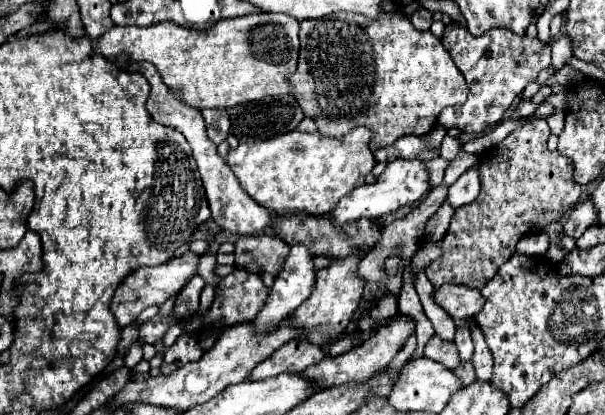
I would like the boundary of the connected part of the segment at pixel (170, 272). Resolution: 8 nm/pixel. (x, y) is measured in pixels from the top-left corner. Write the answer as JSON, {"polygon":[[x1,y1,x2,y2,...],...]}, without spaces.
{"polygon":[[186,252,182,258,176,258,172,262,164,262,160,266,154,266,154,268,140,268,136,270,134,274,130,274,116,290,114,298,112,298,112,304,110,304,110,310,118,322,120,328,126,328,130,326,144,308,148,306,154,306,154,304,164,304,174,292,178,292,194,274,196,274,196,268,198,268,198,254,194,252]]}

